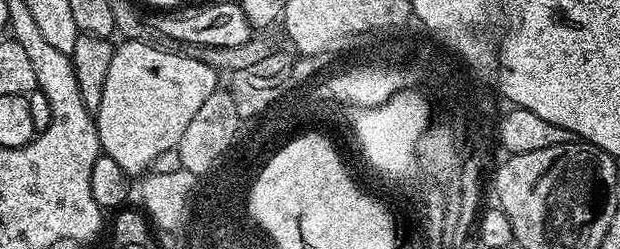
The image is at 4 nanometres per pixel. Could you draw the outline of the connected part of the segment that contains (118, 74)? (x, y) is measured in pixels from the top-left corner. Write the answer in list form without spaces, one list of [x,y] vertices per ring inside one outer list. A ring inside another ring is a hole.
[[[126,40],[114,47],[103,102],[95,113],[102,153],[115,158],[131,178],[148,173],[159,154],[177,147],[199,106],[219,88],[219,73],[211,66],[203,66],[203,62],[195,62],[180,51],[164,52],[157,46]]]

